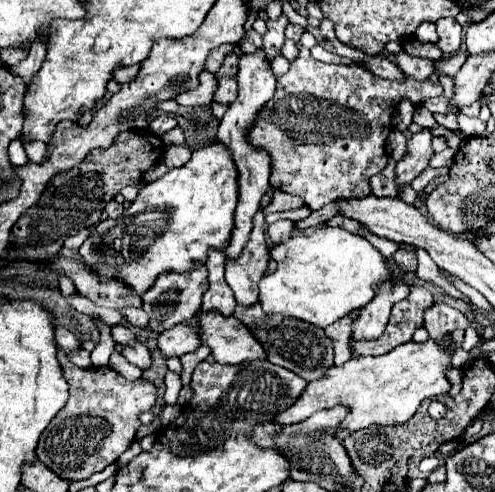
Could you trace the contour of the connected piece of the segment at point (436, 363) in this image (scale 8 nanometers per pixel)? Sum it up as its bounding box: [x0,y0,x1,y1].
[274,338,450,436]

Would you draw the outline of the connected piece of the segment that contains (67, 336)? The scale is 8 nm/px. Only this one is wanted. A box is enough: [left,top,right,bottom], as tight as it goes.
[54,326,80,352]

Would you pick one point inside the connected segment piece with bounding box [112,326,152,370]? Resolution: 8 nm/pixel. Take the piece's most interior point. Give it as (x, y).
(136, 353)

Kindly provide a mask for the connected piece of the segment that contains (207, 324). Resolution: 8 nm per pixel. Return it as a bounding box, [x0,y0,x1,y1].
[196,314,266,364]

